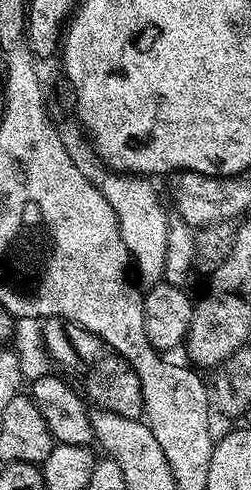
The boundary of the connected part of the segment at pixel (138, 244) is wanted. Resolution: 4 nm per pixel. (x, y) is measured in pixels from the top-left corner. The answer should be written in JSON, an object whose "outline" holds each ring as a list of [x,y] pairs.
{"outline":[[[110,172],[105,176],[109,177],[99,181],[99,188],[107,203],[111,205],[111,211],[115,213],[121,238],[132,264],[134,266],[137,264],[137,273],[142,281],[140,284],[145,287],[162,284],[165,275],[167,227],[170,214],[165,213],[164,207],[161,206],[161,197],[157,194],[156,187],[149,182],[152,180],[141,175]]]}

